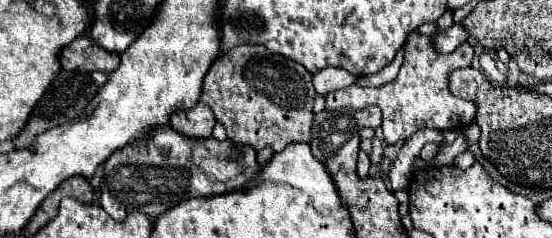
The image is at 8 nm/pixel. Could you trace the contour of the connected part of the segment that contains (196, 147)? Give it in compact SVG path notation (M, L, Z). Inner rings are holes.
M163 126L157 128L149 140L127 144L103 164L103 194L99 204L117 222L133 210L157 218L189 198L239 190L245 182L259 176L259 172L257 152L251 146L235 144L231 140L217 142L215 138L193 140Z

